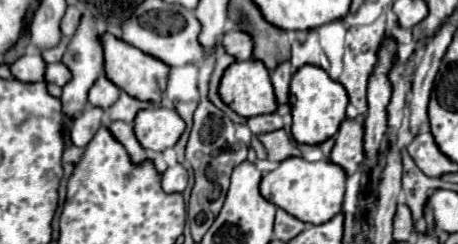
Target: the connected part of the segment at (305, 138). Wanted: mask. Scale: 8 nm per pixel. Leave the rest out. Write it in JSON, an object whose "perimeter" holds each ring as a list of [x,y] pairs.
{"perimeter":[[[301,66],[293,78],[291,78],[291,116],[293,116],[293,138],[299,144],[321,144],[327,138],[331,138],[339,124],[345,118],[345,106],[347,106],[347,92],[345,88],[331,80],[323,68],[317,66]]]}

